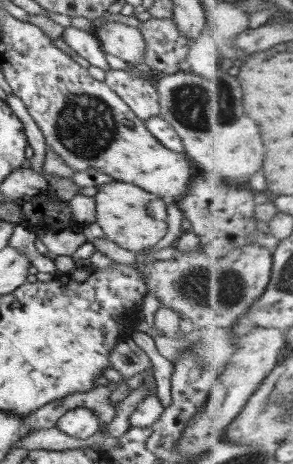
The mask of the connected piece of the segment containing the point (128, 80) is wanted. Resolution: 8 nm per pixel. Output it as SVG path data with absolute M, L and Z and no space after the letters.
M110 69L103 81L142 121L160 114L156 87L149 76L143 79L132 71Z

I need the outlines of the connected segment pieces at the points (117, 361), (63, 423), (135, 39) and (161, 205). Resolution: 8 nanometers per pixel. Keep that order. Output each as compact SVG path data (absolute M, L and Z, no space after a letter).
M133 338L118 343L110 352L108 361L115 370L122 374L122 382L152 367L150 357L134 342Z
M76 408L63 414L57 422L57 429L72 438L85 441L101 429L98 427L98 416L88 408Z
M101 20L93 30L102 51L129 63L142 63L146 42L138 28L120 22Z
M110 181L97 186L97 194L93 196L98 223L105 238L112 240L118 247L142 252L152 248L162 240L168 232L166 223L166 206L169 200L152 194L139 186L122 181Z

